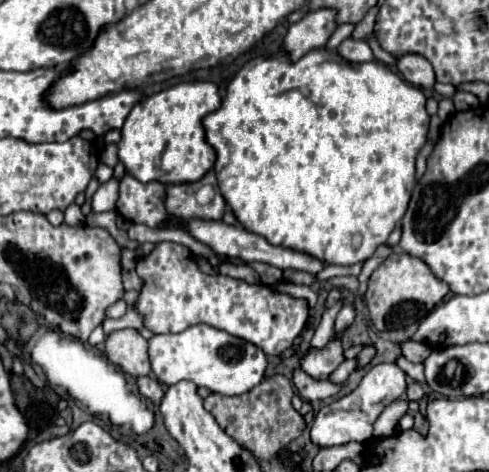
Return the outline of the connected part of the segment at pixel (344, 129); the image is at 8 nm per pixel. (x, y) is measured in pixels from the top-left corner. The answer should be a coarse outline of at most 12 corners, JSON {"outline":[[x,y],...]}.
{"outline":[[254,58],[204,118],[236,220],[324,264],[402,220],[430,116],[382,62]]}

